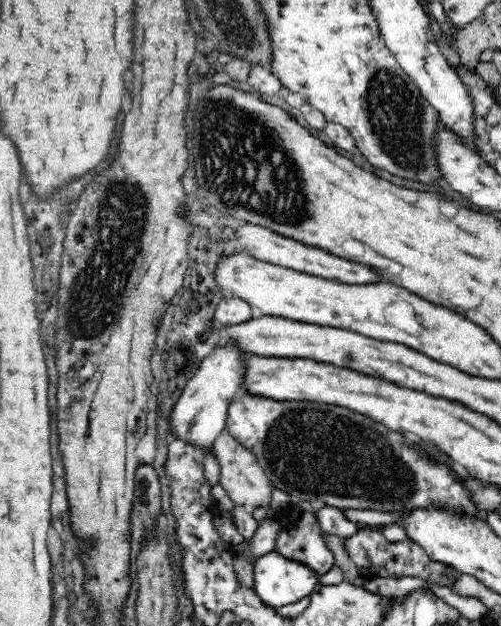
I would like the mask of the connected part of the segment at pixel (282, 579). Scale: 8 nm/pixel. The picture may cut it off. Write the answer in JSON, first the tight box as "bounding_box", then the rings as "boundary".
{"bounding_box":[251,550,319,609],"boundary":[[[276,550],[255,559],[251,586],[258,599],[262,600],[268,607],[278,609],[296,603],[296,601],[310,595],[318,583],[319,577],[316,576],[316,572],[312,571],[312,568],[306,564],[296,563],[296,560],[286,558]]]}

